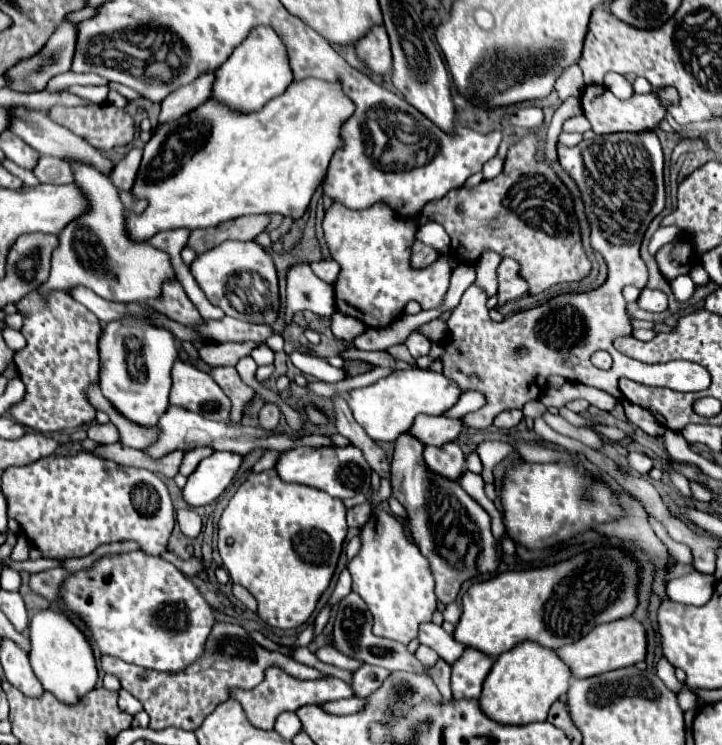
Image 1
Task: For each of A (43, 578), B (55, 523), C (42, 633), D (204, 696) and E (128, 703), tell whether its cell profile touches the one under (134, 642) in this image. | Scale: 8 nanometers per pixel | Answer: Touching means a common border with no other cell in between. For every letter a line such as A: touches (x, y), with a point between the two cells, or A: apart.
A: touches (60, 588)
B: touches (149, 554)
C: touches (73, 622)
D: touches (159, 670)
E: apart

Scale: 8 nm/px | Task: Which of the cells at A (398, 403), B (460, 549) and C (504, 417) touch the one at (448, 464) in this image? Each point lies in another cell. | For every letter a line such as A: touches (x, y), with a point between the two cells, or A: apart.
A: apart
B: touches (434, 471)
C: apart

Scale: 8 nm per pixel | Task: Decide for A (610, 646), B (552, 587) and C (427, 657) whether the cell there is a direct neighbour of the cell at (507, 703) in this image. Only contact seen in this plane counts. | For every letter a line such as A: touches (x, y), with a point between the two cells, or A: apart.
A: touches (564, 663)
B: touches (525, 642)
C: apart

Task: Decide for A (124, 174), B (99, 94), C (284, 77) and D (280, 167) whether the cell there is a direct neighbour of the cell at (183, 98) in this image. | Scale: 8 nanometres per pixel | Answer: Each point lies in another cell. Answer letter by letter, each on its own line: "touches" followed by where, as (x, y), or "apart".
A: apart
B: apart
C: touches (211, 85)
D: touches (183, 114)

